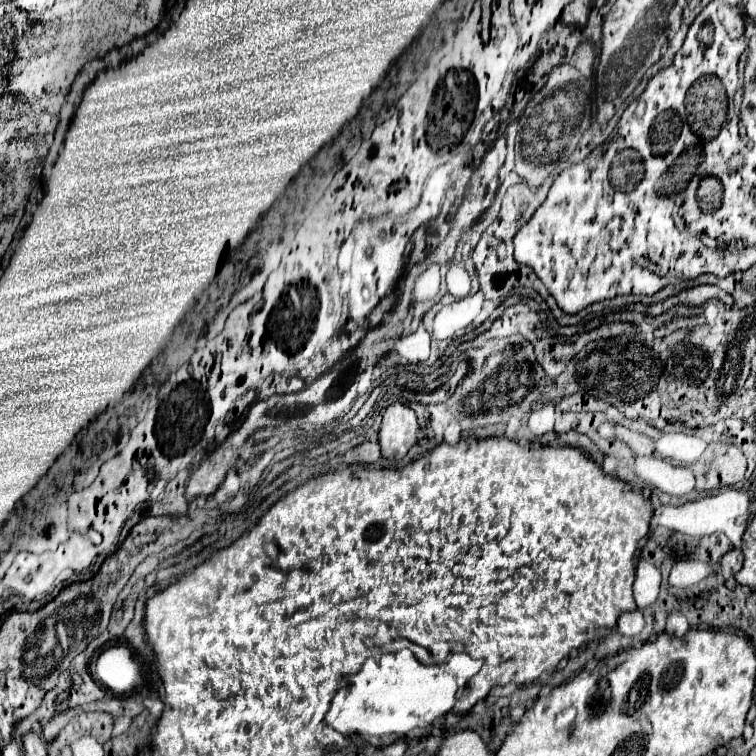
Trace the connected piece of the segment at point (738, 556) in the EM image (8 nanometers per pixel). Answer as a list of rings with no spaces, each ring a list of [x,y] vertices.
[[[740,549],[728,551],[728,553],[722,557],[722,561],[720,561],[720,571],[722,571],[724,579],[734,577],[734,575],[742,569],[742,563],[744,563],[744,557],[742,557],[742,551],[740,551]]]

